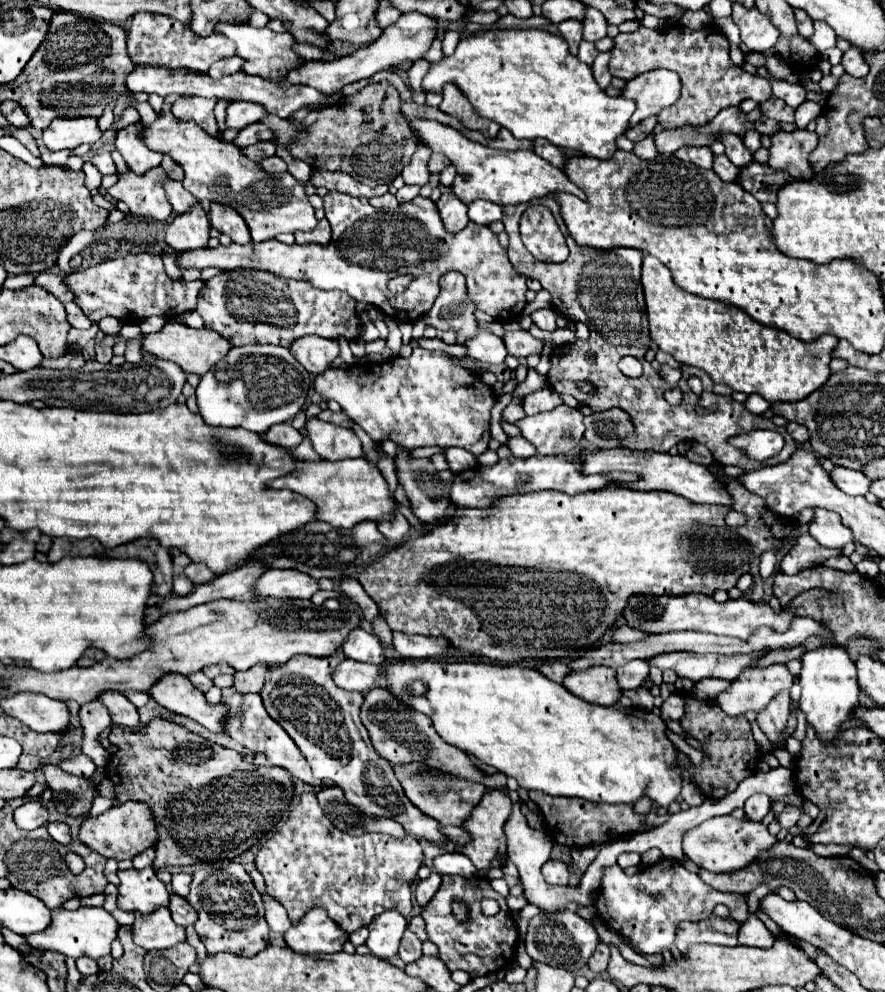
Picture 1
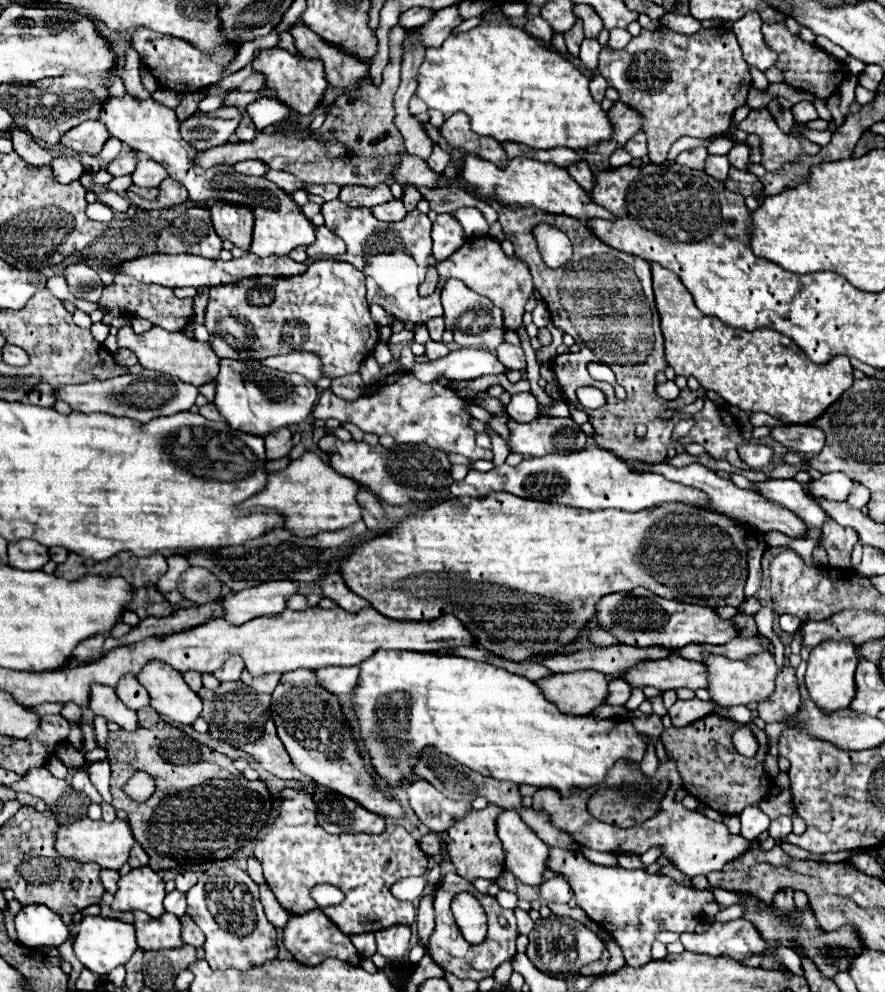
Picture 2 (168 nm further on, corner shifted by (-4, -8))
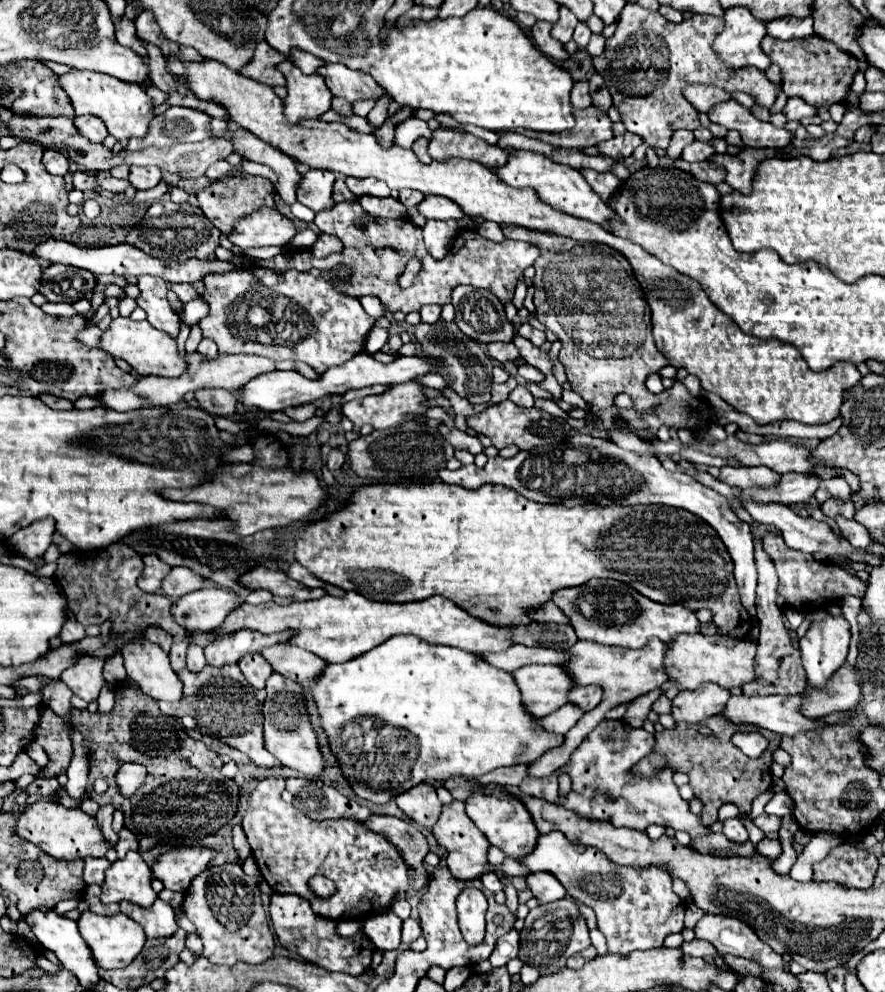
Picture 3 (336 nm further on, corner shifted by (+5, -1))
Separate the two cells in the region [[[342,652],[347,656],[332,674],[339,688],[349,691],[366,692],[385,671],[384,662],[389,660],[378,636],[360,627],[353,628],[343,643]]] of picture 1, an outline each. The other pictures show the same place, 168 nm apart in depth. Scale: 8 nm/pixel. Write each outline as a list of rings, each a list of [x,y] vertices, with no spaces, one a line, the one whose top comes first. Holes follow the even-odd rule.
[[[360,627],[353,628],[347,634],[343,643],[341,643],[341,649],[347,658],[358,662],[377,664],[377,666],[384,667],[384,662],[389,660],[378,636],[366,632]]]
[[[346,658],[334,669],[332,679],[339,688],[363,693],[374,688],[374,684],[384,671],[384,668],[377,664]]]

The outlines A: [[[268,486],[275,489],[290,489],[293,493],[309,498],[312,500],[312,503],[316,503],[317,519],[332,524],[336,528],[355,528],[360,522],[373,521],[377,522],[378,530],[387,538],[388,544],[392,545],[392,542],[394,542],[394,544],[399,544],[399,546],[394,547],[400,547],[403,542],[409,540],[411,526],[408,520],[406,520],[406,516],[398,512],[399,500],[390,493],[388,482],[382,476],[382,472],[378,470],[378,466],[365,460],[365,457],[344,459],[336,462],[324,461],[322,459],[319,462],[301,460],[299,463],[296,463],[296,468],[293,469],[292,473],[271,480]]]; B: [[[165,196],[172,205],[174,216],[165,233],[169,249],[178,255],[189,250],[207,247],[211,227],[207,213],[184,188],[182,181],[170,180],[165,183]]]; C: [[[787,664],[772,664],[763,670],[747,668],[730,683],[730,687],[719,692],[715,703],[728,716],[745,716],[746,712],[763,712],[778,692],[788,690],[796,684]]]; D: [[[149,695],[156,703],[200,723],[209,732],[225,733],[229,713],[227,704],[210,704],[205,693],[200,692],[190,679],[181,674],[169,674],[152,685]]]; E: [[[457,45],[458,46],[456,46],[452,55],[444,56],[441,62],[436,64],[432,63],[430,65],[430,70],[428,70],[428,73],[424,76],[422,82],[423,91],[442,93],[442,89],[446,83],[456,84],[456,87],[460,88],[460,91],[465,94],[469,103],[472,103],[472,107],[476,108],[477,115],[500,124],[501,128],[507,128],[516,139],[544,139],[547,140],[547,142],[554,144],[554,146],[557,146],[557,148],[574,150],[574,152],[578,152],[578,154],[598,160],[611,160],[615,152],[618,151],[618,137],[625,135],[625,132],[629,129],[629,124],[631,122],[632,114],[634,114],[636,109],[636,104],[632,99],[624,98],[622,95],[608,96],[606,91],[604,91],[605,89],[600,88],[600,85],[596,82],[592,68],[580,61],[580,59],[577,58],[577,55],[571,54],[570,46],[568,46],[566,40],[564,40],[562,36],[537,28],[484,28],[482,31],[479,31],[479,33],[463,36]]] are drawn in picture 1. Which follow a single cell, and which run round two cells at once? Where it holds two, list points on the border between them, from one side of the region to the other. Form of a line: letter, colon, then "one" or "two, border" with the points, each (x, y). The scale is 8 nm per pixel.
A: two, border (398, 512), (392, 520), (381, 520), (377, 523)
B: two, border (199, 203), (194, 204), (183, 213), (174, 214)
C: one
D: one
E: one

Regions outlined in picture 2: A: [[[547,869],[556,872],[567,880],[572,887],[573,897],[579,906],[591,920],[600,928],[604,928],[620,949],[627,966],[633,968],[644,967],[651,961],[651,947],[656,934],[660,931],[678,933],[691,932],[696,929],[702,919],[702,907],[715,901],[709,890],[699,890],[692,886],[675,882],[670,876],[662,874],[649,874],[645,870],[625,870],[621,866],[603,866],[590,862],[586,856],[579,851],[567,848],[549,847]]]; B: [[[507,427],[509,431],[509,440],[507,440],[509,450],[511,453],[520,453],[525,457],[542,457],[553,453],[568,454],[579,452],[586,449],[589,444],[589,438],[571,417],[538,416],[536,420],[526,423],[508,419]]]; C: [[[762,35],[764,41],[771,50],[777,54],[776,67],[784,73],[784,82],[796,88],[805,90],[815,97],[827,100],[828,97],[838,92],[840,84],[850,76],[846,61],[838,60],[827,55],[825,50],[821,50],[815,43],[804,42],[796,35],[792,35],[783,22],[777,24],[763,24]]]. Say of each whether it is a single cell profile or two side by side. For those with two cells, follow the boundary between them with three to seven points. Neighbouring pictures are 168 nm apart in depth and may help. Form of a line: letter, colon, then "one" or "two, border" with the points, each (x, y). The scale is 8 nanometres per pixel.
A: one
B: one
C: one

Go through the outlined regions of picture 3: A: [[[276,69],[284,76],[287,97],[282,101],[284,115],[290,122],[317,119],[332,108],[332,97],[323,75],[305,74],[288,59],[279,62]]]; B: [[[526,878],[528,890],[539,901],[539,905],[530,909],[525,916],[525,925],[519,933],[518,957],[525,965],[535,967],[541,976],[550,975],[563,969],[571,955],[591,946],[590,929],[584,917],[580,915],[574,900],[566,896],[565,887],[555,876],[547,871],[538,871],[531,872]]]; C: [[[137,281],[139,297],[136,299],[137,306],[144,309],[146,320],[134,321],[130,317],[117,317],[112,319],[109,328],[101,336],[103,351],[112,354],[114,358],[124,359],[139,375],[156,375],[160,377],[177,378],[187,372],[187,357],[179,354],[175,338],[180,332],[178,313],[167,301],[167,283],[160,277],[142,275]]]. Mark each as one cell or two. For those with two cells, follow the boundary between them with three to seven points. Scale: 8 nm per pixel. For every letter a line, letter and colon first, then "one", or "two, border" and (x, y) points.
A: one
B: two, border (566, 897), (552, 901), (539, 904)
C: two, border (145, 320), (156, 328), (165, 330), (174, 338)

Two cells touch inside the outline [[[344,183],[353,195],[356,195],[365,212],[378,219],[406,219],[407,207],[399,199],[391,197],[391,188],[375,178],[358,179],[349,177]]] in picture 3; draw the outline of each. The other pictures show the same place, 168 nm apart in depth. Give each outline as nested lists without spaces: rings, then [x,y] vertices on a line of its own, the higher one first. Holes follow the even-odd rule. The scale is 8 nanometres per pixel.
[[[349,177],[345,179],[344,183],[356,198],[372,195],[375,197],[390,197],[391,188],[383,181],[376,180],[375,178],[358,179],[356,177]]]
[[[372,195],[362,196],[358,198],[359,203],[365,212],[378,219],[382,218],[402,218],[406,219],[407,207],[403,202],[393,197],[375,197]]]

